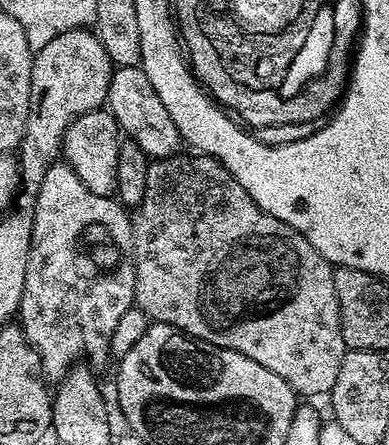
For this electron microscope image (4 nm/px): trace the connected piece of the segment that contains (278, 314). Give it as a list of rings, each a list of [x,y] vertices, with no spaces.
[[[174,155],[172,157],[159,157],[150,160],[147,167],[147,183],[146,193],[143,195],[142,201],[135,208],[131,220],[133,222],[133,266],[135,267],[135,295],[133,300],[136,308],[142,309],[149,317],[150,322],[160,323],[162,325],[170,325],[180,331],[186,333],[189,337],[195,338],[196,341],[206,341],[215,347],[223,347],[231,351],[239,351],[239,355],[247,355],[247,359],[255,359],[255,363],[259,363],[259,367],[267,367],[267,371],[272,371],[274,375],[279,375],[279,379],[283,379],[283,383],[287,383],[293,392],[305,399],[313,399],[309,397],[317,397],[320,393],[325,395],[332,394],[335,387],[335,379],[339,375],[339,367],[343,363],[345,354],[345,340],[343,339],[343,331],[341,330],[341,320],[339,319],[339,299],[335,295],[335,279],[333,278],[334,266],[323,255],[319,255],[319,251],[315,251],[315,247],[311,247],[311,243],[303,236],[299,230],[292,229],[287,223],[283,223],[279,219],[275,219],[275,215],[271,215],[267,211],[263,211],[259,207],[259,203],[255,203],[255,199],[251,199],[251,195],[247,195],[247,191],[243,191],[243,183],[239,183],[239,179],[235,179],[213,157],[204,155],[189,155],[193,157],[181,157],[182,155]]]

